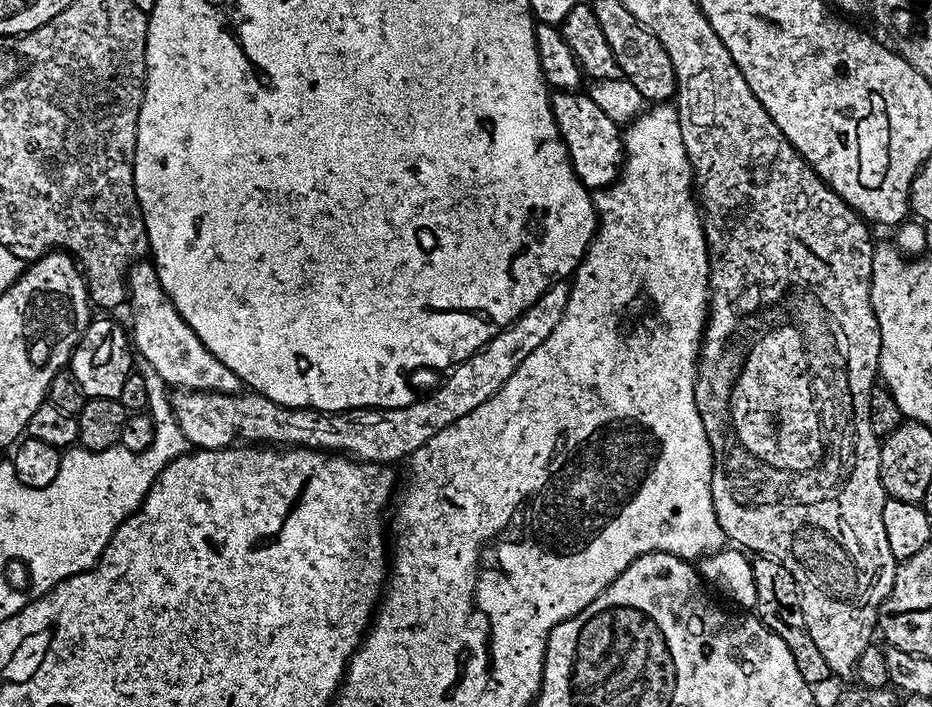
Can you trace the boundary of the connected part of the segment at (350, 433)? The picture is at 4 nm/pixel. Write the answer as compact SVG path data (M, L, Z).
M560 280L556 284L551 284L544 293L530 306L509 328L504 328L490 342L486 342L473 354L467 356L462 363L455 365L447 373L448 376L429 396L413 399L411 404L401 408L353 408L351 412L322 412L319 413L314 408L287 408L281 404L274 403L270 398L266 398L261 392L245 391L243 394L234 392L190 392L187 390L176 390L171 393L170 399L174 418L178 418L178 426L182 426L182 434L186 434L189 445L193 449L201 448L230 448L236 445L244 446L284 446L294 448L319 448L322 452L334 452L351 456L354 460L363 460L369 464L383 464L385 466L395 465L395 460L403 461L411 456L414 450L418 450L423 444L428 444L438 430L446 430L458 418L466 418L470 410L478 410L482 402L486 402L550 338L550 333L554 331L554 326L562 318L566 310L568 301L568 290L570 284L568 280Z

